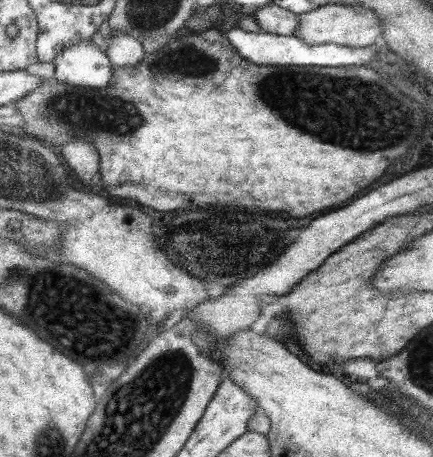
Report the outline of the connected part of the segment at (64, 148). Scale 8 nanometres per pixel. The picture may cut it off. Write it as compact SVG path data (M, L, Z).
M76 138L61 146L62 157L70 163L74 174L82 178L81 182L90 185L90 180L100 170L100 155L94 143Z

